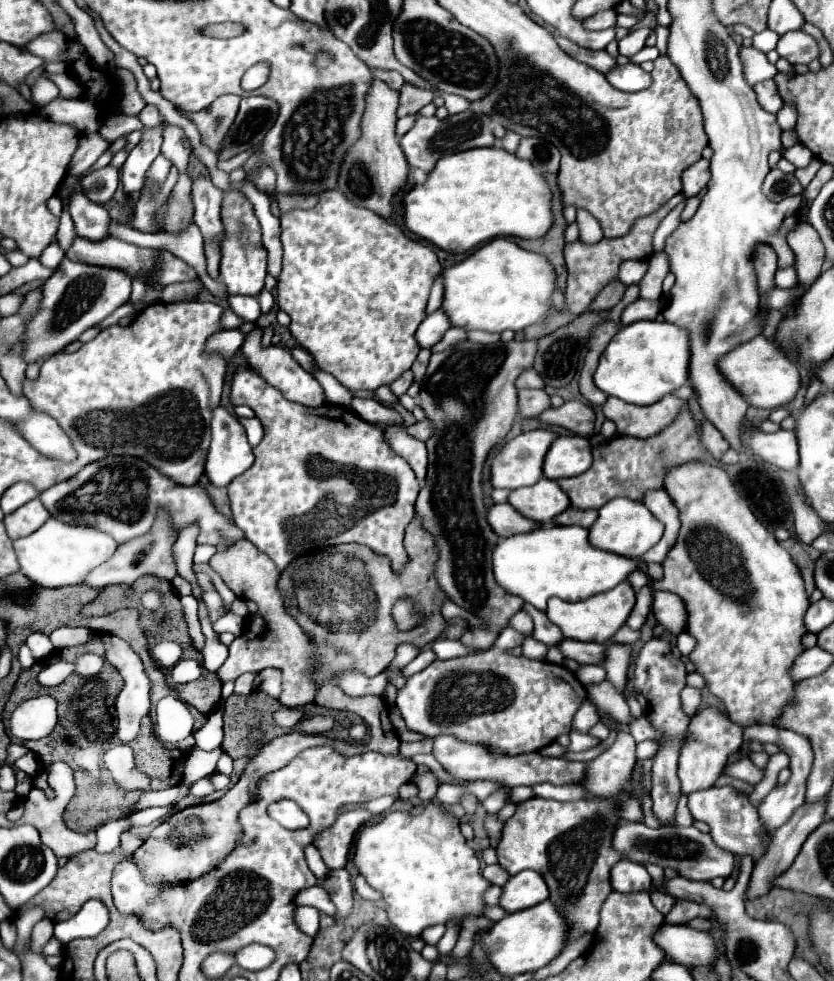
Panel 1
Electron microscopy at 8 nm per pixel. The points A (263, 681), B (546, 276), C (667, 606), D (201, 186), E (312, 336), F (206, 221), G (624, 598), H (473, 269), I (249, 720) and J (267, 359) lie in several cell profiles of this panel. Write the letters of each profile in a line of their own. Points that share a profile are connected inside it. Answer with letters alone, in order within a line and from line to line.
A
B H
C
D F
E
G
I
J

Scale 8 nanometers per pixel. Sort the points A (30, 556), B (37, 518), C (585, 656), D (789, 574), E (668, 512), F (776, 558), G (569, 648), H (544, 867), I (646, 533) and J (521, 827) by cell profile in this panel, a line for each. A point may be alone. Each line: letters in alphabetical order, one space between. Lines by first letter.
A
B
C G
D F
E
H J
I

